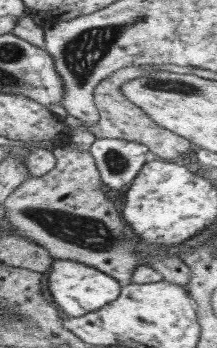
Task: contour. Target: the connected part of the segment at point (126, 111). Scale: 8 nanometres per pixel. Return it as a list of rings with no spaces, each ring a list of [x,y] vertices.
[[[128,66],[113,71],[106,78],[101,79],[93,89],[93,102],[98,113],[98,120],[89,129],[92,135],[98,139],[124,139],[141,143],[147,147],[153,155],[162,160],[177,158],[181,153],[188,149],[190,142],[173,134],[171,131],[157,126],[139,107],[132,105],[122,94],[121,85],[131,79],[142,78],[146,74],[157,72],[152,68],[140,68],[140,66]]]

